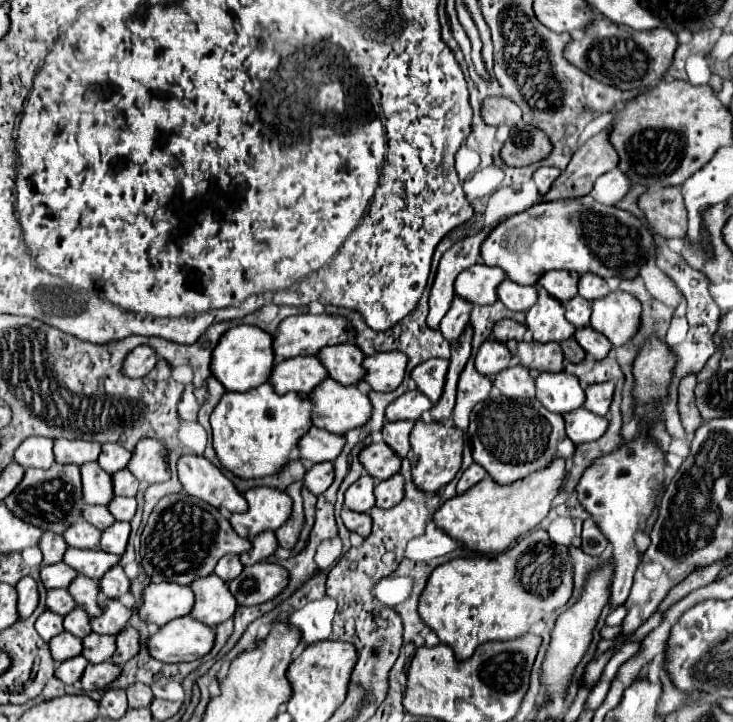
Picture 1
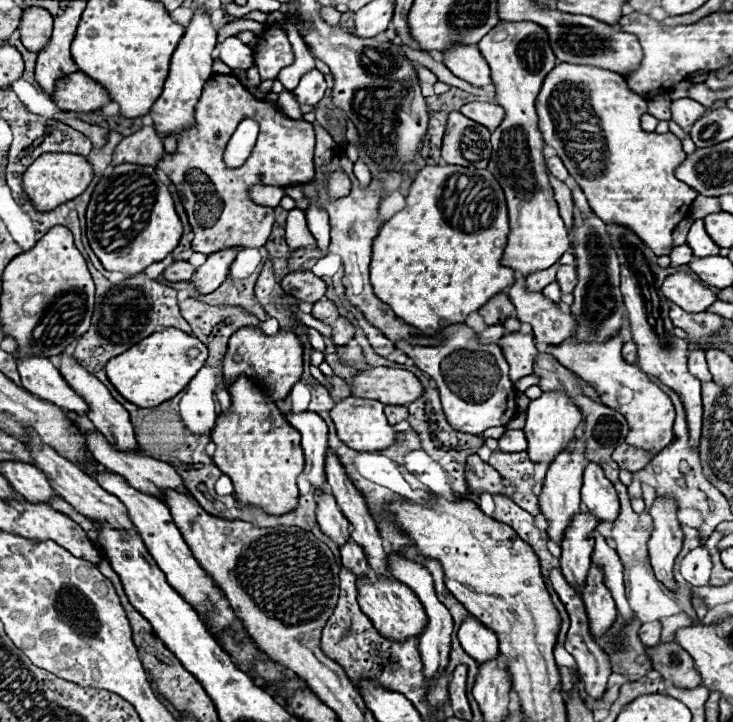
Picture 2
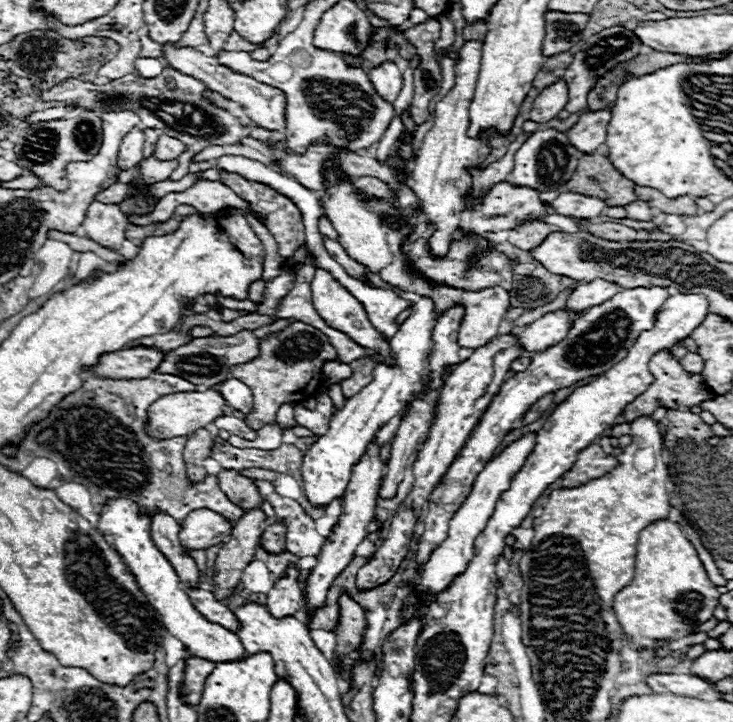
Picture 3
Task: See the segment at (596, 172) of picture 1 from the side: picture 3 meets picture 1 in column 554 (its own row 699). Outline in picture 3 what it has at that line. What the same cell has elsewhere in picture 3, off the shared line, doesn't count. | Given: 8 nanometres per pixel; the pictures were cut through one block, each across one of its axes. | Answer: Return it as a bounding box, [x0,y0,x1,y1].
[182,658,214,706]

